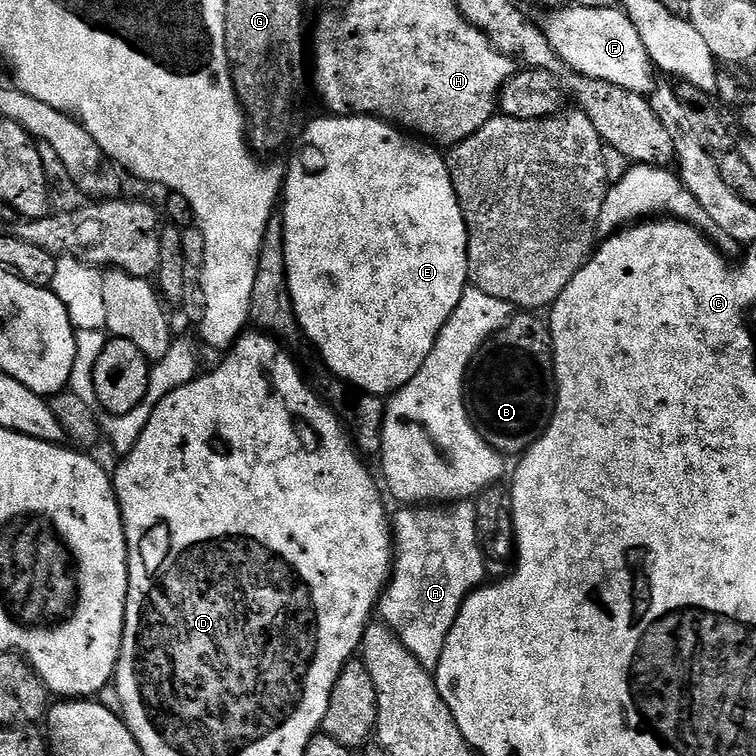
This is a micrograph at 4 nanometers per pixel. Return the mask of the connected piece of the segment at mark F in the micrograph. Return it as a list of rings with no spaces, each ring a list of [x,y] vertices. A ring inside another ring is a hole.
[[[569,6],[549,11],[542,27],[550,46],[566,62],[566,66],[573,72],[580,72],[590,78],[602,78],[602,82],[614,82],[614,86],[622,86],[622,90],[634,90],[645,94],[651,93],[654,87],[652,59],[646,54],[646,46],[642,46],[642,38],[638,38],[638,30],[634,30],[634,22],[619,7],[606,10]]]

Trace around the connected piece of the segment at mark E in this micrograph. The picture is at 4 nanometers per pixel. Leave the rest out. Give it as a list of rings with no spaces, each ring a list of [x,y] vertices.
[[[328,114],[325,117],[325,120],[314,121],[301,134],[300,141],[296,144],[296,153],[293,154],[292,161],[286,164],[282,189],[282,219],[290,298],[294,302],[299,331],[315,338],[316,344],[320,344],[325,369],[331,375],[333,372],[345,385],[368,392],[372,396],[388,398],[399,392],[402,386],[406,386],[406,382],[410,382],[410,378],[414,378],[418,370],[422,370],[422,362],[426,362],[430,350],[434,350],[434,342],[442,326],[446,326],[450,314],[454,314],[458,302],[462,302],[465,288],[469,287],[466,222],[462,218],[462,206],[458,206],[458,198],[454,194],[447,159],[435,147],[425,146],[409,138],[401,129],[374,116]]]

